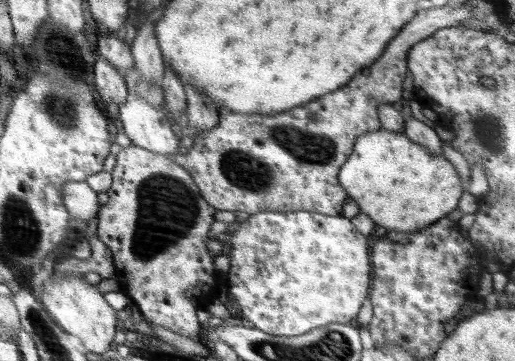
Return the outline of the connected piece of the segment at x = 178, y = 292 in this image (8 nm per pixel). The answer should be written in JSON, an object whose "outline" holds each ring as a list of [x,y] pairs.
{"outline":[[[130,144],[116,155],[113,168],[112,185],[106,191],[108,202],[100,206],[98,212],[98,231],[96,235],[110,249],[117,291],[124,293],[138,307],[148,321],[162,325],[166,329],[195,340],[205,326],[196,317],[200,299],[205,303],[216,297],[217,285],[214,259],[208,251],[208,233],[214,215],[218,213],[202,195],[199,187],[194,185],[186,168],[174,163],[165,155],[148,151],[140,146]]]}

